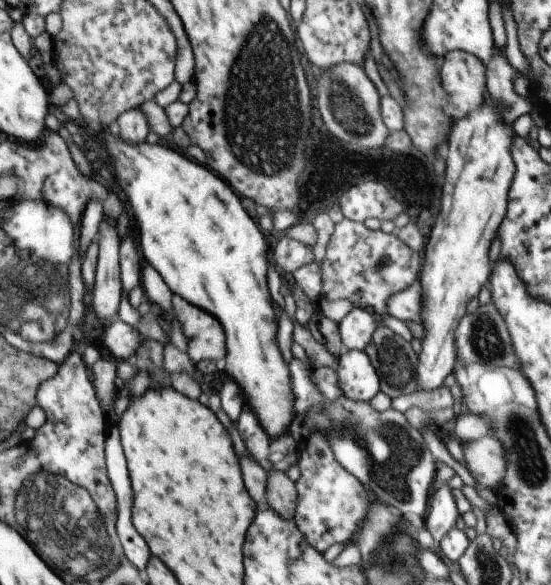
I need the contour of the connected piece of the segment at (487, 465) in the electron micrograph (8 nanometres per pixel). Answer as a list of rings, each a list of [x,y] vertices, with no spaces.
[[[487,435],[470,443],[461,443],[470,474],[484,488],[496,490],[507,470],[506,450],[493,435]]]

